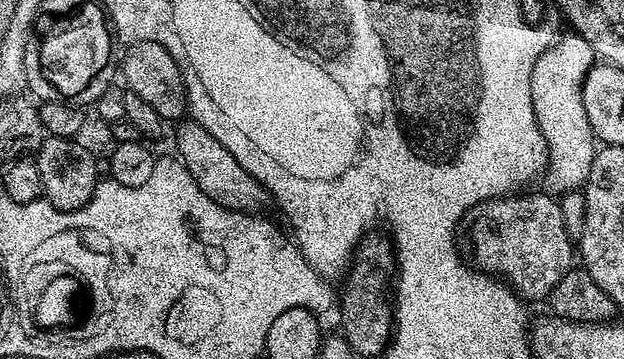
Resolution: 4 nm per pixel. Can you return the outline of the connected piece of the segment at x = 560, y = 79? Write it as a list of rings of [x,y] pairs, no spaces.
[[[567,33],[550,47],[533,65],[531,96],[537,125],[547,142],[547,169],[545,180],[552,192],[566,193],[586,184],[589,169],[595,160],[597,140],[585,117],[583,82],[595,66],[595,50],[579,35]]]

